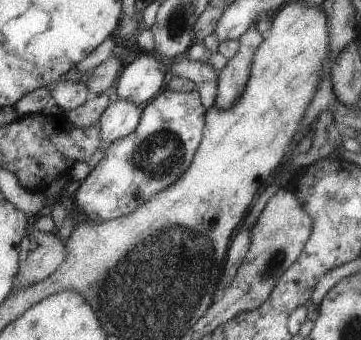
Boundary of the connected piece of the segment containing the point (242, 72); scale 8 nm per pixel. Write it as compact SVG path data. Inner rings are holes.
M255 22L238 38L238 50L218 72L214 100L216 109L228 109L242 95L250 73L252 56L264 37L265 34L257 31Z

